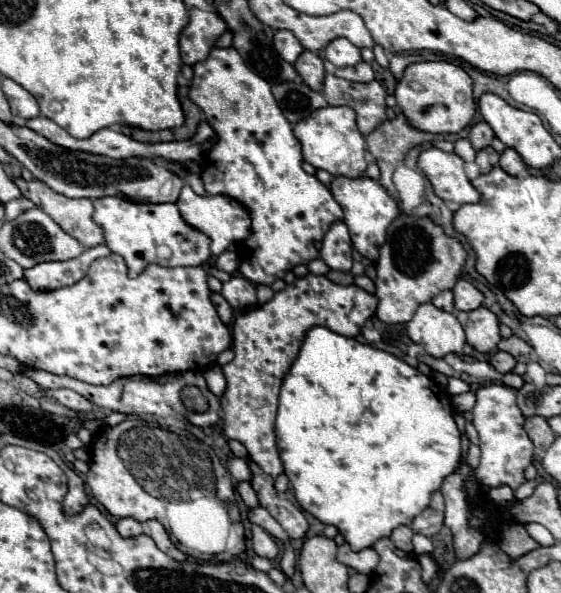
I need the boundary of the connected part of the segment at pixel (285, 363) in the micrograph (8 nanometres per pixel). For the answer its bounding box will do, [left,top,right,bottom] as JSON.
[220,273,378,477]

